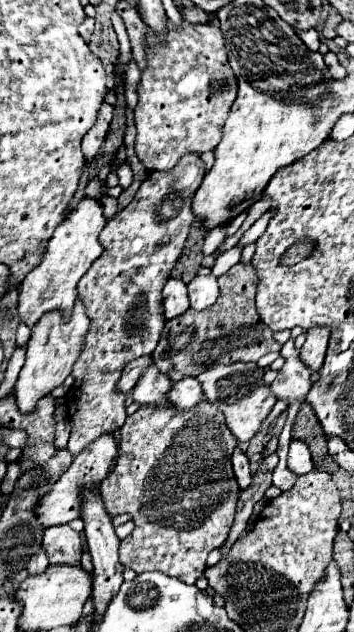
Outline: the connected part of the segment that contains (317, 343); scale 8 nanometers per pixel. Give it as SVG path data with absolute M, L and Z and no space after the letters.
M312 327L306 331L306 343L300 349L300 359L310 371L320 371L328 347L330 329L328 327Z

